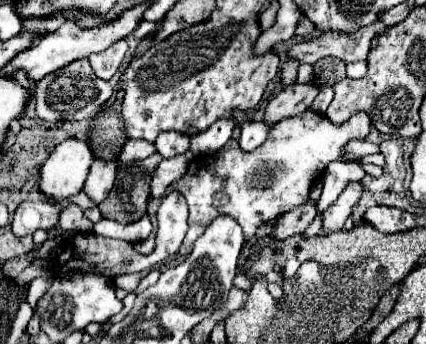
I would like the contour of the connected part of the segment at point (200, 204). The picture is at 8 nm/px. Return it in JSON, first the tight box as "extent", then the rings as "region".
{"extent":[167,110,371,256],"region":[[[305,110],[295,118],[277,122],[271,128],[269,138],[253,152],[239,150],[239,142],[231,140],[223,150],[205,158],[195,158],[185,176],[167,190],[181,192],[189,204],[189,230],[179,256],[189,254],[193,242],[205,232],[209,222],[221,214],[233,216],[243,226],[245,238],[251,240],[261,224],[307,202],[311,186],[325,172],[327,164],[333,160],[345,160],[343,146],[351,138],[365,138],[369,130],[371,120],[363,112],[353,114],[339,126],[329,122],[323,114]]]}

